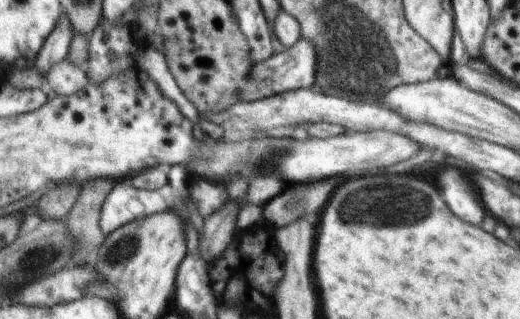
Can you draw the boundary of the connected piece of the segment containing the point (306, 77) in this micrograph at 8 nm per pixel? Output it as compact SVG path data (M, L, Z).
M306 37L292 46L286 47L281 53L274 53L265 61L254 65L252 76L255 84L250 84L250 89L254 90L251 96L258 99L279 95L288 91L312 87L315 84L317 71L317 48L315 44Z

